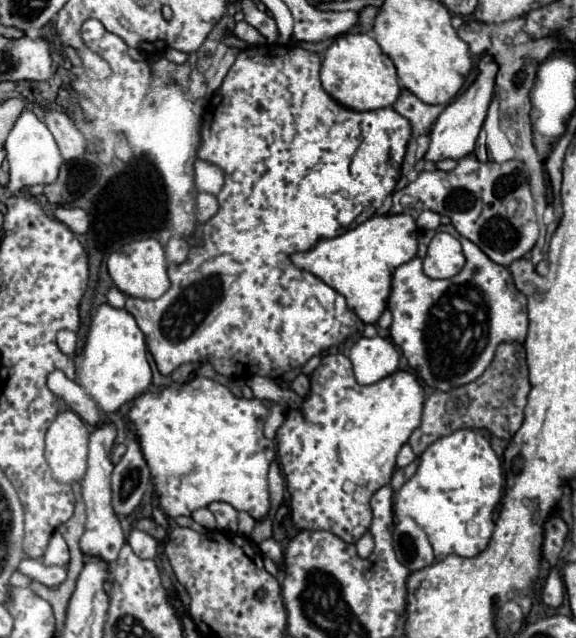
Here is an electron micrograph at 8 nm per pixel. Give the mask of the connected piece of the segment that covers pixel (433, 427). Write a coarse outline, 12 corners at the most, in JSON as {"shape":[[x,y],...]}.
{"shape":[[501,343],[485,373],[425,399],[409,445],[455,429],[511,439],[531,391],[521,343]]}

